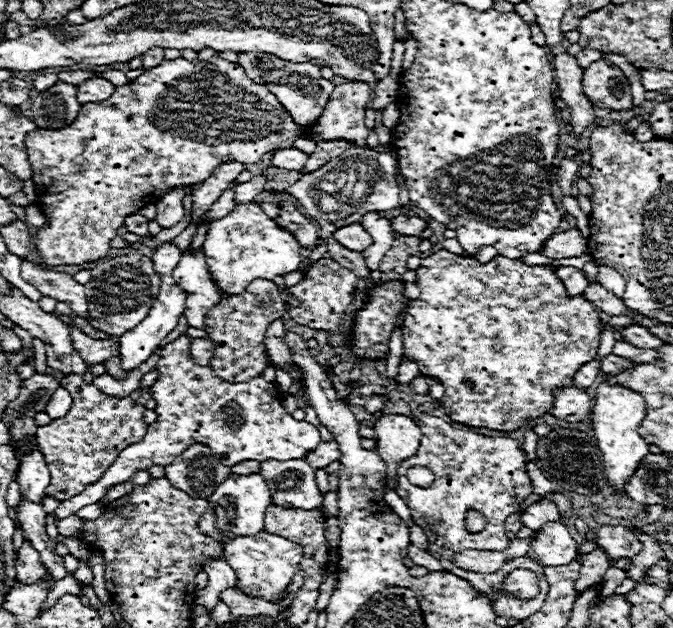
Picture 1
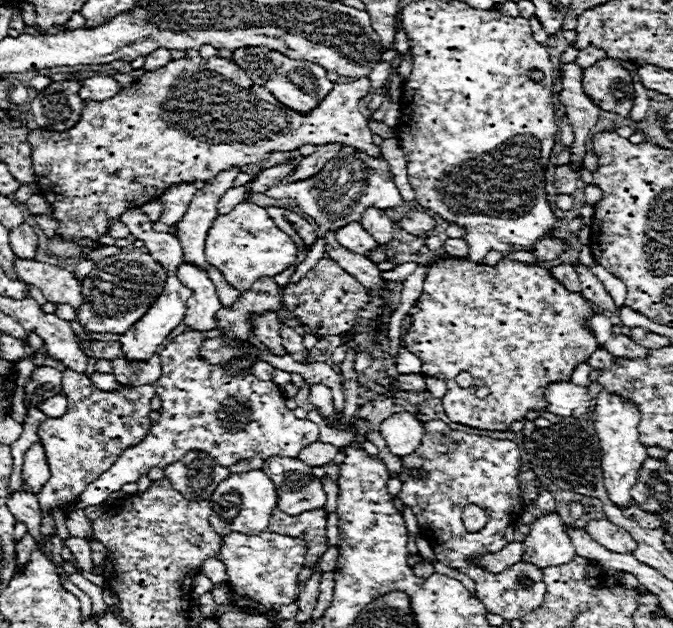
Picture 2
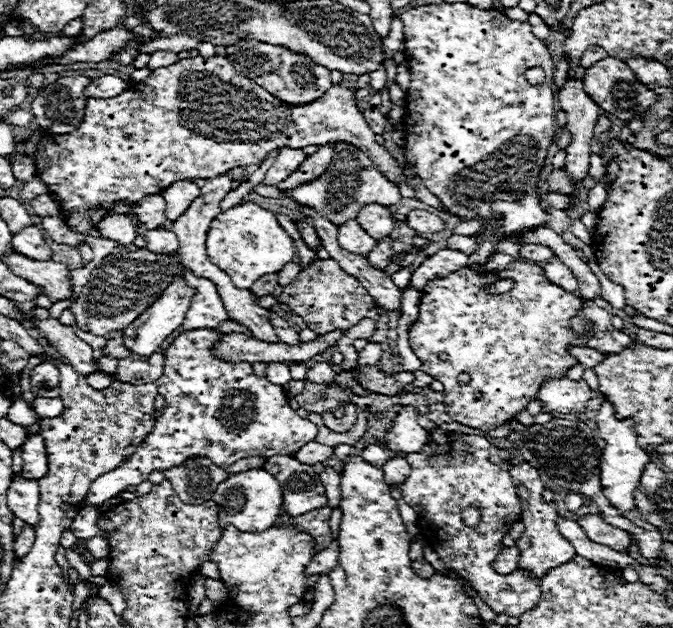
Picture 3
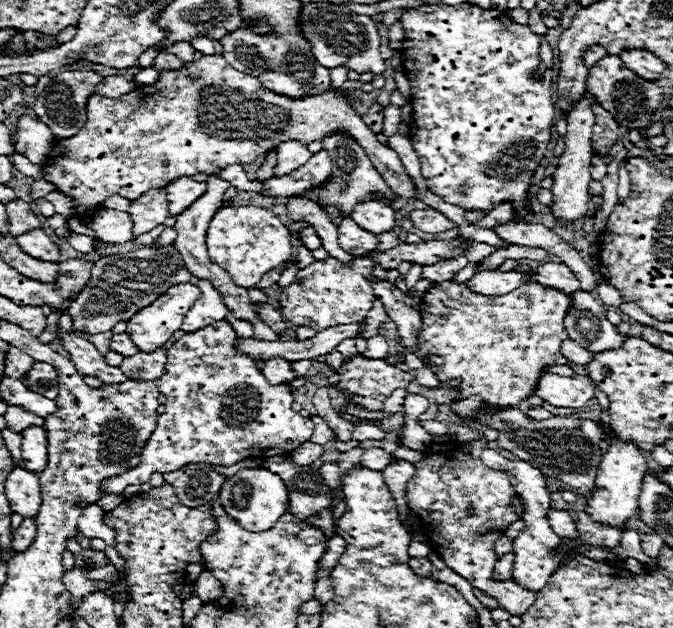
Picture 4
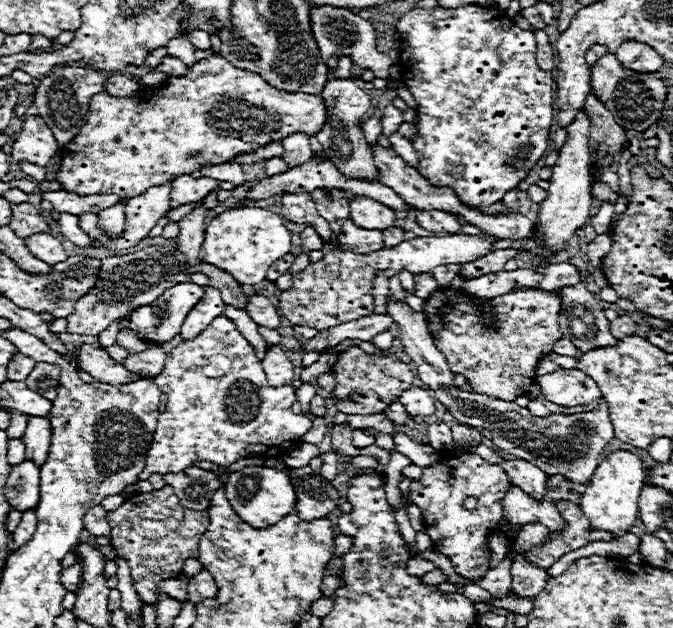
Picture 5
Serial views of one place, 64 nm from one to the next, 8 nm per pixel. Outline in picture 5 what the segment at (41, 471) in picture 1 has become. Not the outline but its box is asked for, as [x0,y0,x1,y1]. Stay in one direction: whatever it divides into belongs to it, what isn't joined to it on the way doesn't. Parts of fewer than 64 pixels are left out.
[22,416,52,464]

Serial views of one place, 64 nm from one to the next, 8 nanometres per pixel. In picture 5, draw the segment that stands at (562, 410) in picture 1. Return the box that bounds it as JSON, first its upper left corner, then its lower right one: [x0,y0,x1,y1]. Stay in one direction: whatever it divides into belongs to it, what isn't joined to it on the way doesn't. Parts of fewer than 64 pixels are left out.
[536,368,600,406]

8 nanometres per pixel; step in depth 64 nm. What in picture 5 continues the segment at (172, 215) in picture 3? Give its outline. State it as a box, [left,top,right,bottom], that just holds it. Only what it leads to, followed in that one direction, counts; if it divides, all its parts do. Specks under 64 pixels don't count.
[170,174,220,208]

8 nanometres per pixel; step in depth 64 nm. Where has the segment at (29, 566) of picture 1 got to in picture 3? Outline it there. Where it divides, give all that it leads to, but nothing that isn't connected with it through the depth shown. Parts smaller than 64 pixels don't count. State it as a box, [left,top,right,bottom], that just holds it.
[14,524,34,556]

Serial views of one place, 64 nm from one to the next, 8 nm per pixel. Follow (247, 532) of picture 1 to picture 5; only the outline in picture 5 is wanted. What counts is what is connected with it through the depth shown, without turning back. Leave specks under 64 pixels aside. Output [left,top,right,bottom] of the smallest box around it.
[226,466,296,528]

